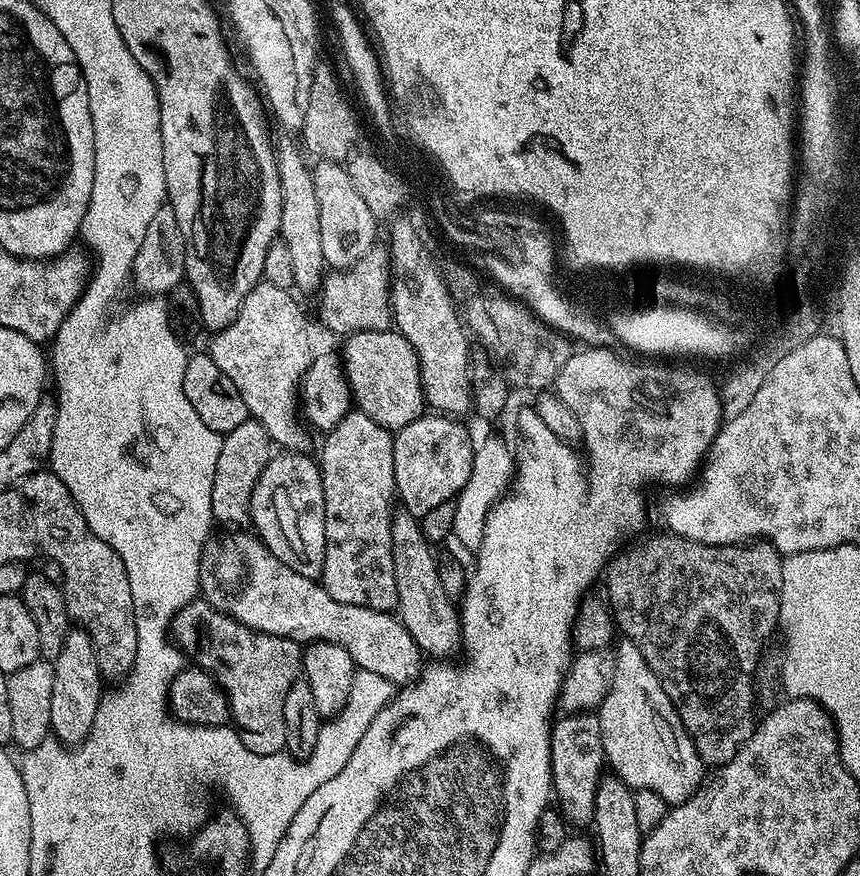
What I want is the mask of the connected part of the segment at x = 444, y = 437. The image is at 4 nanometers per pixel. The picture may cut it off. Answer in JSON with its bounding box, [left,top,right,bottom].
[392,414,473,518]

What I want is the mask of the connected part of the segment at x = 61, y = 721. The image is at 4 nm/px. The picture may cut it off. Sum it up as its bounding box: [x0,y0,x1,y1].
[50,630,102,746]

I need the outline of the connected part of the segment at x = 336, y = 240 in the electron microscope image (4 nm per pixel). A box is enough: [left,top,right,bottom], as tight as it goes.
[312,160,378,269]

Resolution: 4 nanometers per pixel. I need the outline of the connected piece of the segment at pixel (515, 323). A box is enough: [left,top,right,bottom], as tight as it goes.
[462,295,574,394]

